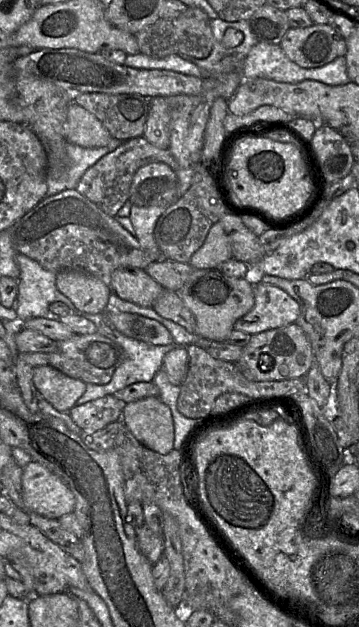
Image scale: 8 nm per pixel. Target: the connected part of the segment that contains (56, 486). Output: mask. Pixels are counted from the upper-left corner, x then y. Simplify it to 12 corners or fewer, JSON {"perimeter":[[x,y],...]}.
{"perimeter":[[35,461],[23,468],[27,511],[59,519],[75,508],[69,487]]}

